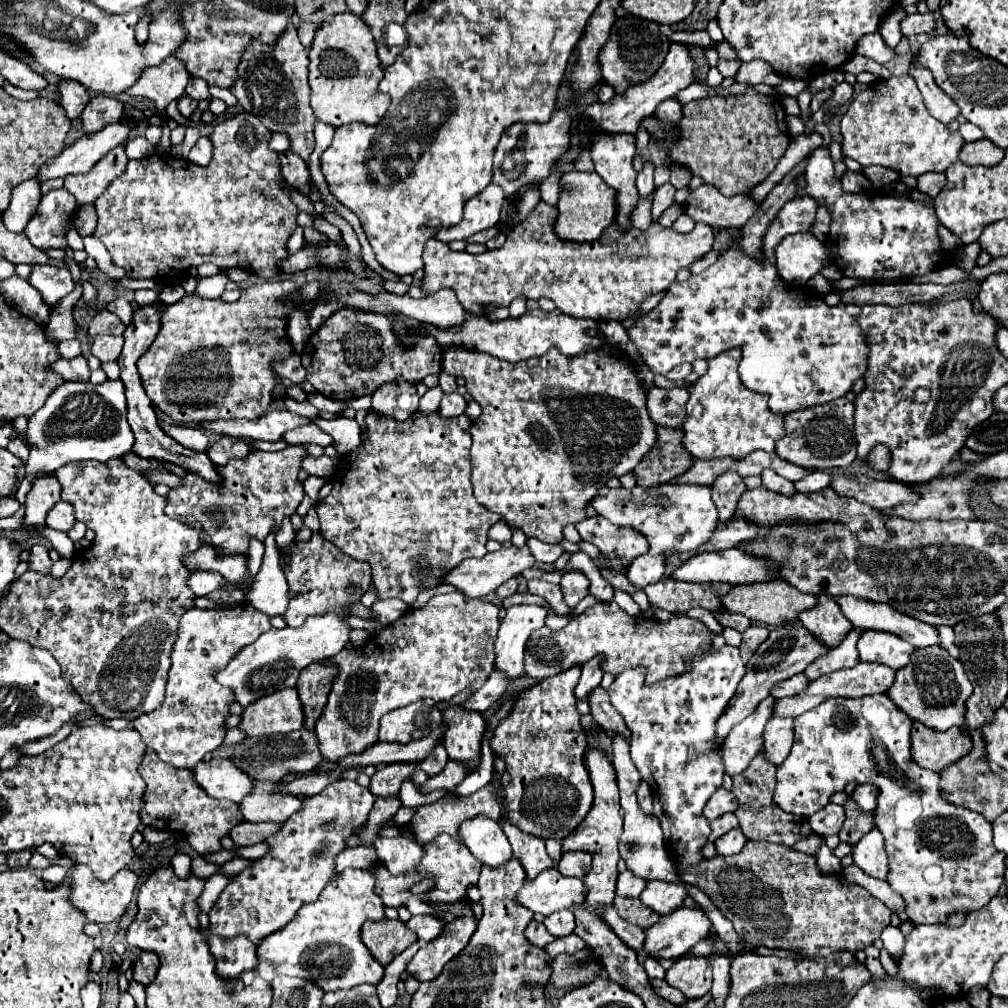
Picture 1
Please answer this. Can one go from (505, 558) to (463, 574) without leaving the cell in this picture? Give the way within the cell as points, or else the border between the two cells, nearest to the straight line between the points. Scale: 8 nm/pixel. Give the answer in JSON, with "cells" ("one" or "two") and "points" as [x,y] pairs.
{"cells":"one","points":[[483,567]]}

